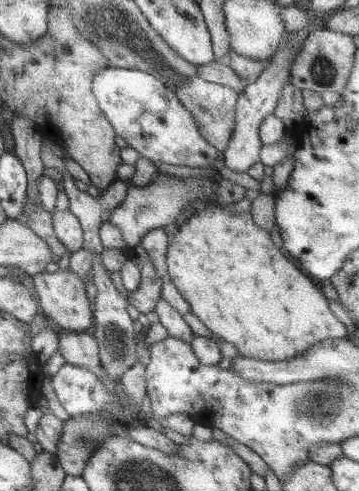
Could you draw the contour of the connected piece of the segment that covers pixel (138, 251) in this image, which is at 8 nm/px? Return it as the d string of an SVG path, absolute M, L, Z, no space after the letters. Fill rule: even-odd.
M140 244L130 249L129 256L137 261L141 271L141 286L130 292L127 299L136 310L146 314L148 311L154 311L156 303L160 300L163 279L159 276L148 252Z

